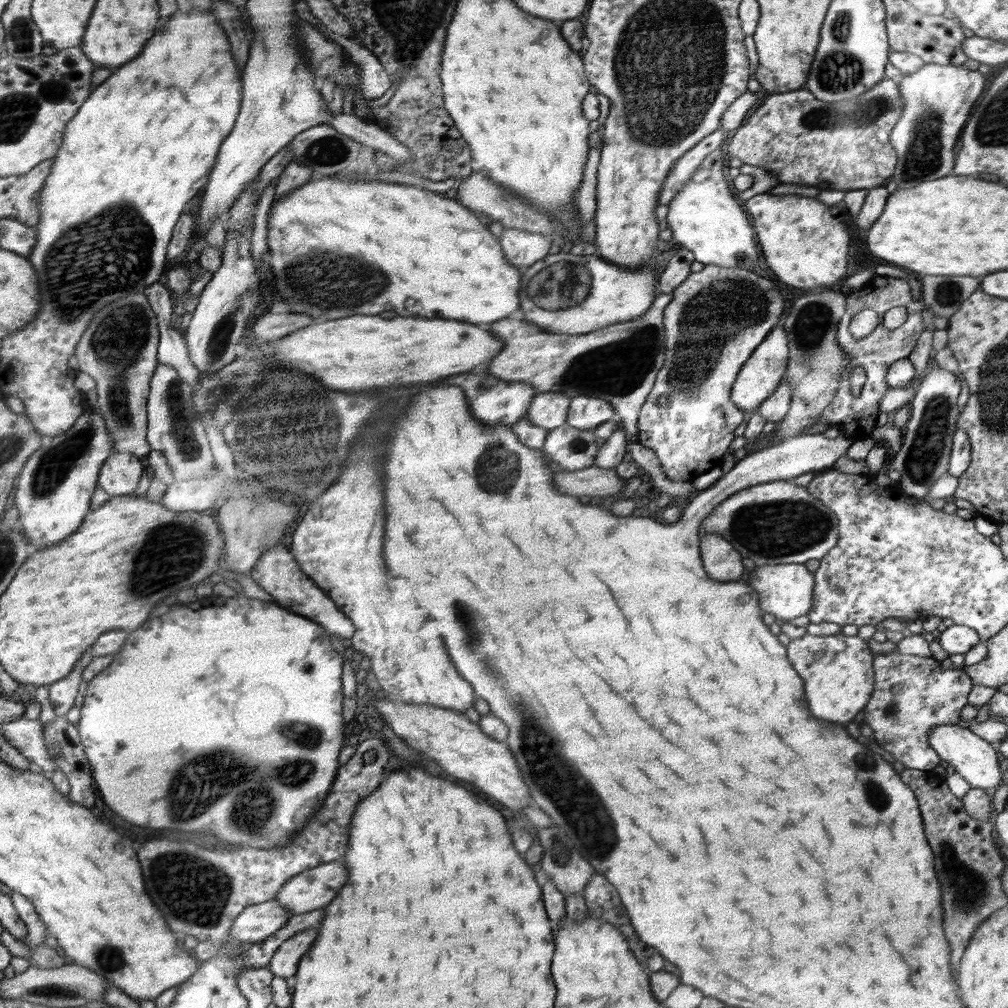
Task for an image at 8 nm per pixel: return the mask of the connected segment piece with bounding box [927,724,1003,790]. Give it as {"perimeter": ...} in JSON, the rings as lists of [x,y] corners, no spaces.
{"perimeter":[[[936,725],[928,733],[928,744],[938,753],[942,760],[954,766],[955,772],[965,778],[974,788],[998,788],[1002,782],[1002,773],[998,764],[998,752],[992,743],[980,738],[970,728],[956,725]]]}

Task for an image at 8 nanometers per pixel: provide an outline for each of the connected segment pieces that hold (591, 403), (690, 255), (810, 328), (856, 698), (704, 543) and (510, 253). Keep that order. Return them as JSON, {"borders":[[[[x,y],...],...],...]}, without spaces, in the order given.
{"borders":[[[[580,395],[571,399],[567,424],[574,428],[588,430],[612,419],[614,407],[605,400]]],[[[684,247],[680,249],[668,262],[660,279],[658,280],[658,292],[660,294],[670,294],[675,288],[688,278],[692,273],[690,264],[694,262],[695,254]]],[[[819,290],[794,300],[783,325],[789,346],[783,380],[791,386],[792,398],[786,416],[777,424],[776,438],[784,441],[804,435],[808,427],[817,424],[824,409],[832,402],[840,386],[839,378],[849,363],[848,353],[838,344],[836,336],[845,308],[846,296],[832,290]]],[[[842,632],[828,636],[806,633],[802,638],[791,640],[786,650],[794,670],[804,679],[806,702],[814,716],[834,722],[857,720],[874,692],[874,654],[867,641],[858,635],[847,636]]],[[[705,534],[699,544],[700,556],[712,580],[733,582],[744,574],[742,556],[719,534]]],[[[504,229],[500,244],[506,262],[510,262],[516,268],[528,268],[548,255],[552,241],[551,237],[547,238],[536,232]]]]}

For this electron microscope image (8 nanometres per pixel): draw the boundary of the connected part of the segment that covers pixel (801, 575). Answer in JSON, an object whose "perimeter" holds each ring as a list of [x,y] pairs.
{"perimeter":[[[804,564],[756,565],[748,576],[748,584],[759,596],[761,610],[787,621],[810,612],[813,603],[814,583],[813,573],[808,571]]]}

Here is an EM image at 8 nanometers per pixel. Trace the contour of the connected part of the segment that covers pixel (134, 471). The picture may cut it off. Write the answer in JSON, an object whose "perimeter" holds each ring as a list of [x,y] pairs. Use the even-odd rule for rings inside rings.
{"perimeter":[[[116,453],[102,466],[98,487],[111,496],[130,495],[142,478],[142,464],[130,453]]]}

